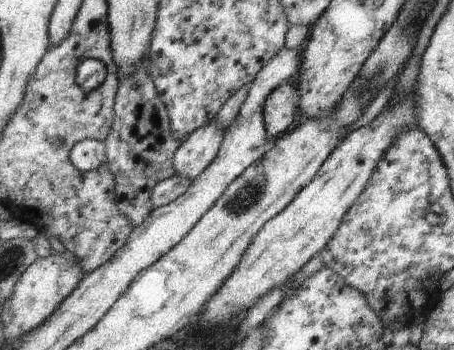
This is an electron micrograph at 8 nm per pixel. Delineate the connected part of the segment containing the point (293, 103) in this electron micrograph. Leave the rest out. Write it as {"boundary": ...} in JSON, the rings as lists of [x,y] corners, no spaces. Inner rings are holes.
{"boundary":[[[287,82],[274,89],[264,109],[264,121],[269,135],[278,137],[286,133],[296,121],[299,105],[300,94],[295,82]]]}

